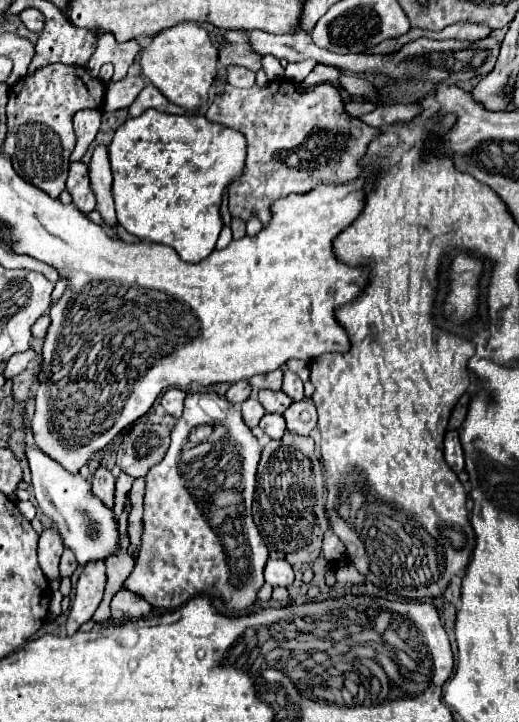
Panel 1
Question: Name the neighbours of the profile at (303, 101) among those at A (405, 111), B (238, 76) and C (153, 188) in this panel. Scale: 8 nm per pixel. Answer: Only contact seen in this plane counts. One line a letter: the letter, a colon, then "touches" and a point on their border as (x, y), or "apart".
A: touches (368, 124)
B: touches (241, 87)
C: touches (234, 130)

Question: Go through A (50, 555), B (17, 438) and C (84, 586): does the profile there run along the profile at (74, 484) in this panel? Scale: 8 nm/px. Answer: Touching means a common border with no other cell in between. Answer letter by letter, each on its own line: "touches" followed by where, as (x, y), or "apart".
A: touches (60, 536)
B: touches (28, 464)
C: touches (95, 560)

